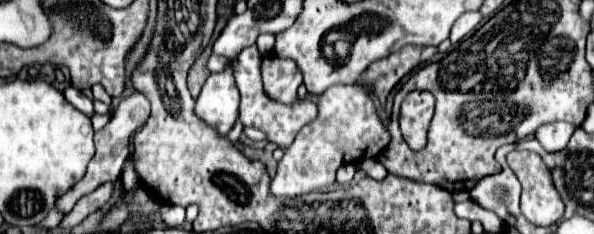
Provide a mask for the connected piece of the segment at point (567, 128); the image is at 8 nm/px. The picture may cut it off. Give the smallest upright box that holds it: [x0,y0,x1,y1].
[536,121,576,153]

